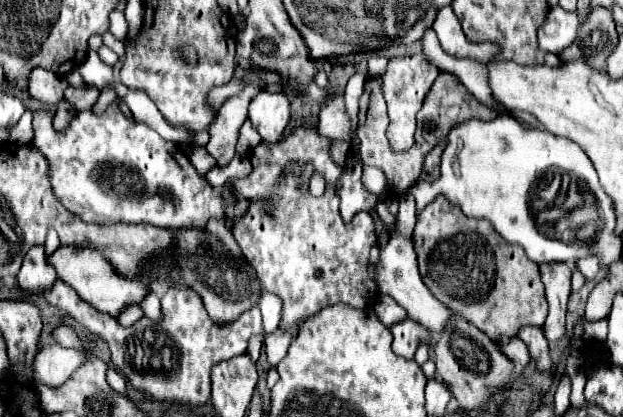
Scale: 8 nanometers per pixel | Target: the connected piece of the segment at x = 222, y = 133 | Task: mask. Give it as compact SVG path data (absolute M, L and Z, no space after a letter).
M251 77L245 89L239 95L229 97L219 109L215 121L211 123L211 139L207 143L207 151L217 159L217 165L227 165L233 159L239 127L247 119L247 107L251 99L265 89L265 85L265 81Z

